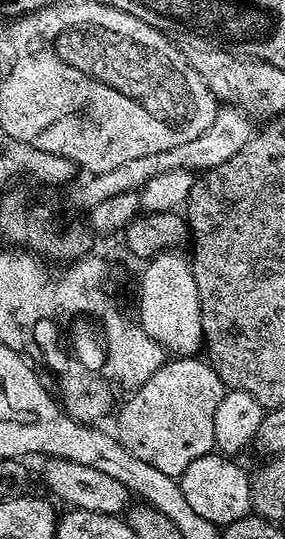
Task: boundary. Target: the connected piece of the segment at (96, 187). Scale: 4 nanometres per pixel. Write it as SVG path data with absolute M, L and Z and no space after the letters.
M224 105L217 110L214 125L202 133L194 141L186 145L174 145L174 149L162 149L162 153L146 153L146 157L134 157L134 161L125 161L118 165L118 169L110 169L110 173L92 175L76 191L76 203L81 209L87 209L98 205L98 201L106 201L106 197L115 197L117 193L130 193L139 191L154 177L162 173L170 173L174 169L185 167L193 173L203 173L211 167L222 165L222 161L230 161L246 141L250 141L254 134L254 123L245 112L238 107Z

